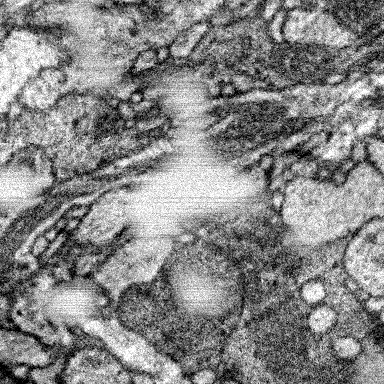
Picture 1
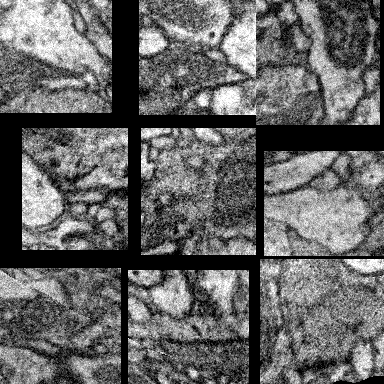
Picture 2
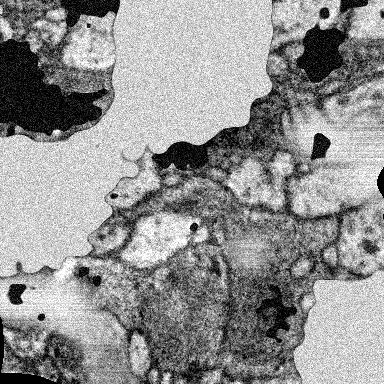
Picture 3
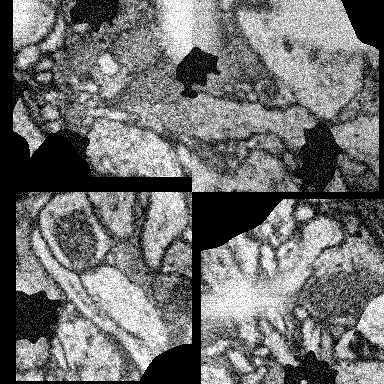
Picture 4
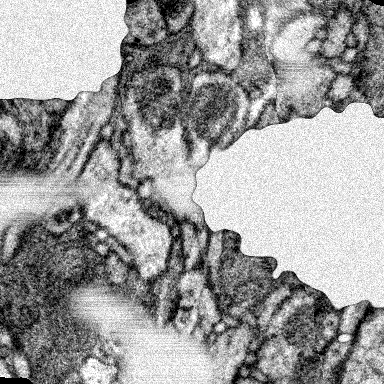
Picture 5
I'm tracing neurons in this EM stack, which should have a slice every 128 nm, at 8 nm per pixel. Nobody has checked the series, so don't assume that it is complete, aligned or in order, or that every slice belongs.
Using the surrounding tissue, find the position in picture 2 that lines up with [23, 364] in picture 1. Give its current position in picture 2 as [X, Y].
[368, 95]

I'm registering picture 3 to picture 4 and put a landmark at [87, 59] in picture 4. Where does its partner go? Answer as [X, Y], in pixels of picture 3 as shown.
[178, 312]

